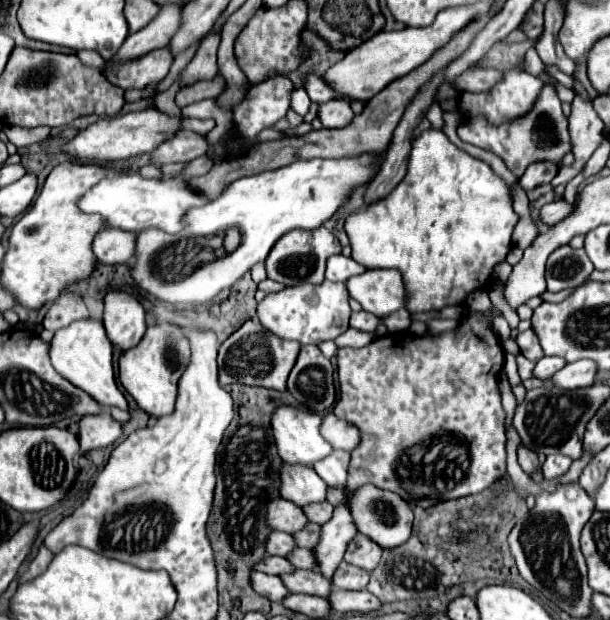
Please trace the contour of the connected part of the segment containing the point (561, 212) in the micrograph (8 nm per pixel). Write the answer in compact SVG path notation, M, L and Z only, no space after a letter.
M557 200L557 202L549 202L549 204L545 204L541 210L539 210L539 220L543 222L543 224L549 224L549 226L553 226L553 224L557 224L561 218L565 218L569 212L571 212L571 204L567 204L565 200Z

